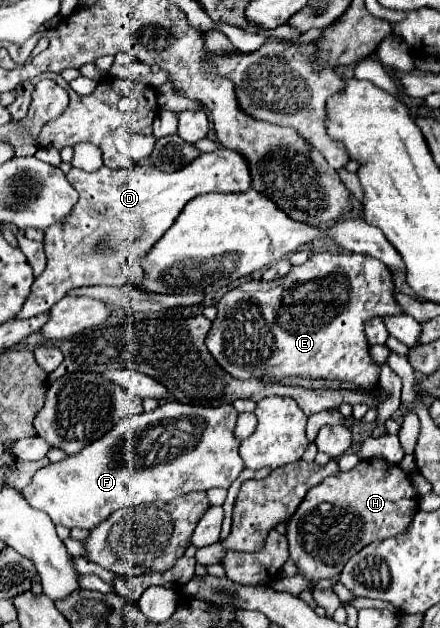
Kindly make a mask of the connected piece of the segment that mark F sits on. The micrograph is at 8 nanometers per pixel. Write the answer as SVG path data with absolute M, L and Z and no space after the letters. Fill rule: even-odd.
M169 402L165 406L173 408L167 414L167 418L163 412L159 412L161 408L123 418L115 424L115 428L111 428L111 432L103 434L103 438L95 440L91 446L79 450L79 454L71 454L61 462L39 468L33 474L31 484L23 488L25 500L37 510L47 510L53 524L61 524L69 530L71 528L91 530L103 520L107 520L119 508L139 506L143 502L155 502L155 500L171 502L195 490L229 488L231 482L245 468L239 456L241 440L235 436L235 420L237 420L235 408L231 404L211 408L211 406L191 406L181 402ZM177 418L199 418L203 420L203 424L207 424L199 438L199 444L193 450L179 454L169 464L155 464L155 466L137 466L133 454L119 452L119 448L123 448L125 444L129 446L133 442L135 434L159 422L175 422Z

